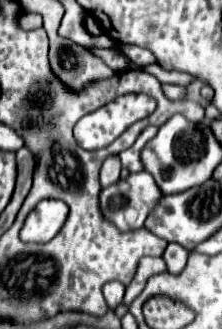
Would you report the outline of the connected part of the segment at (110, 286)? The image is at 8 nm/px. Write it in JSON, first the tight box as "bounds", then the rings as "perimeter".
{"bounds":[103,281,125,307],"perimeter":[[[118,281],[105,284],[103,286],[103,295],[105,301],[107,301],[107,305],[109,305],[109,307],[117,307],[119,304],[121,304],[125,289],[125,285]]]}

